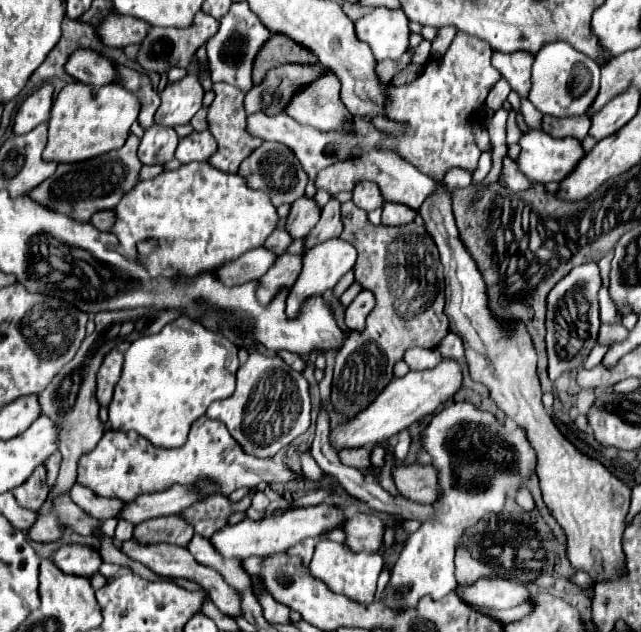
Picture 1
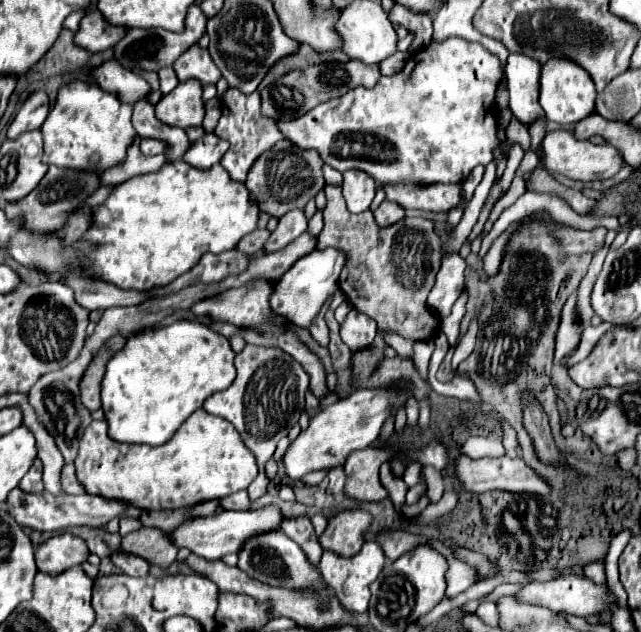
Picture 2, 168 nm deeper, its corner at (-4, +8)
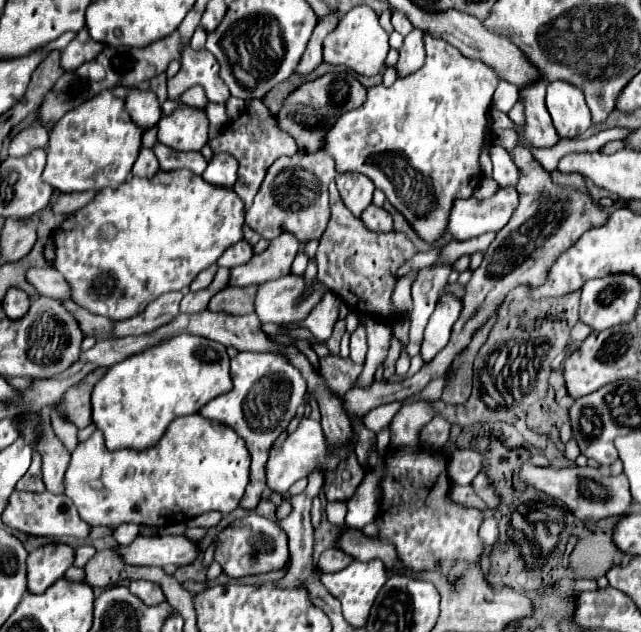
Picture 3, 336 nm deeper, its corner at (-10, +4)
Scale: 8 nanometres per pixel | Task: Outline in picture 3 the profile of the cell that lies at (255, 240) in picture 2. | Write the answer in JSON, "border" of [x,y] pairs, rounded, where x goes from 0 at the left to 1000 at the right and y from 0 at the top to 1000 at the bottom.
{"border":[[[373,380],[363,392],[354,392],[354,396],[342,405],[339,421],[348,421],[348,424],[367,424],[367,421],[385,415],[392,405],[395,405],[395,392],[392,392],[382,380]]]}

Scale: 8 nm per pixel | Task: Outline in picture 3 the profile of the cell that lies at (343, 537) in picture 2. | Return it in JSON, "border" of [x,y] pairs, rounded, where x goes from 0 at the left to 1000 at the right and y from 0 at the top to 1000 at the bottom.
{"border":[[[513,867],[501,877],[498,889],[495,889],[495,899],[510,908],[510,905],[529,905],[535,899],[541,899],[544,892],[551,889],[548,880],[541,880],[538,873],[532,873],[529,867]]]}

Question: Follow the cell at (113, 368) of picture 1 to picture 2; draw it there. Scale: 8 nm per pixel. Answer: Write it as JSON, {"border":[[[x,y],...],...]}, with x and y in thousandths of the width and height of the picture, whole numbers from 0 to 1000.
{"border":[[[161,547],[139,576],[126,601],[126,633],[139,649],[151,649],[158,642],[158,598],[164,595],[164,579],[170,566],[173,566],[173,554]]]}

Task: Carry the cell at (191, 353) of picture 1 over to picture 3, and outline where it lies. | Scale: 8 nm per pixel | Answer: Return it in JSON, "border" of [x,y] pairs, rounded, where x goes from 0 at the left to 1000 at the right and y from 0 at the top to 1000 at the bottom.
{"border":[[[285,525],[173,579],[142,620],[142,665],[161,684],[167,712],[223,712],[254,690],[270,661],[310,652],[360,608],[351,547]]]}

